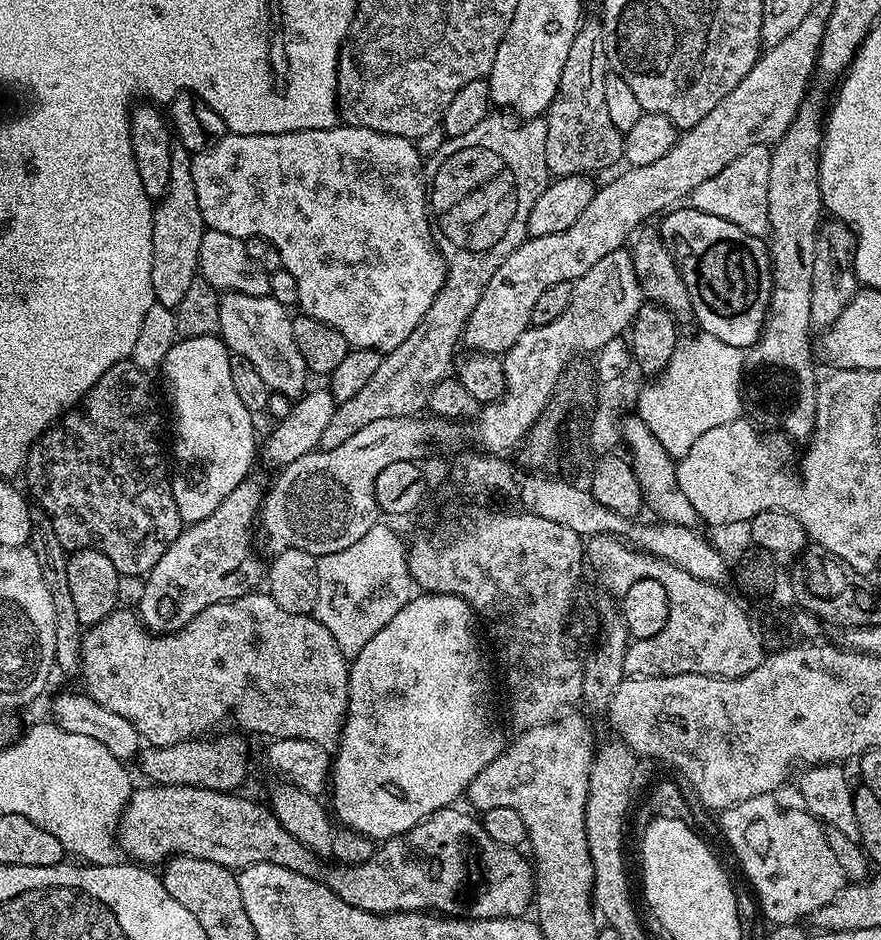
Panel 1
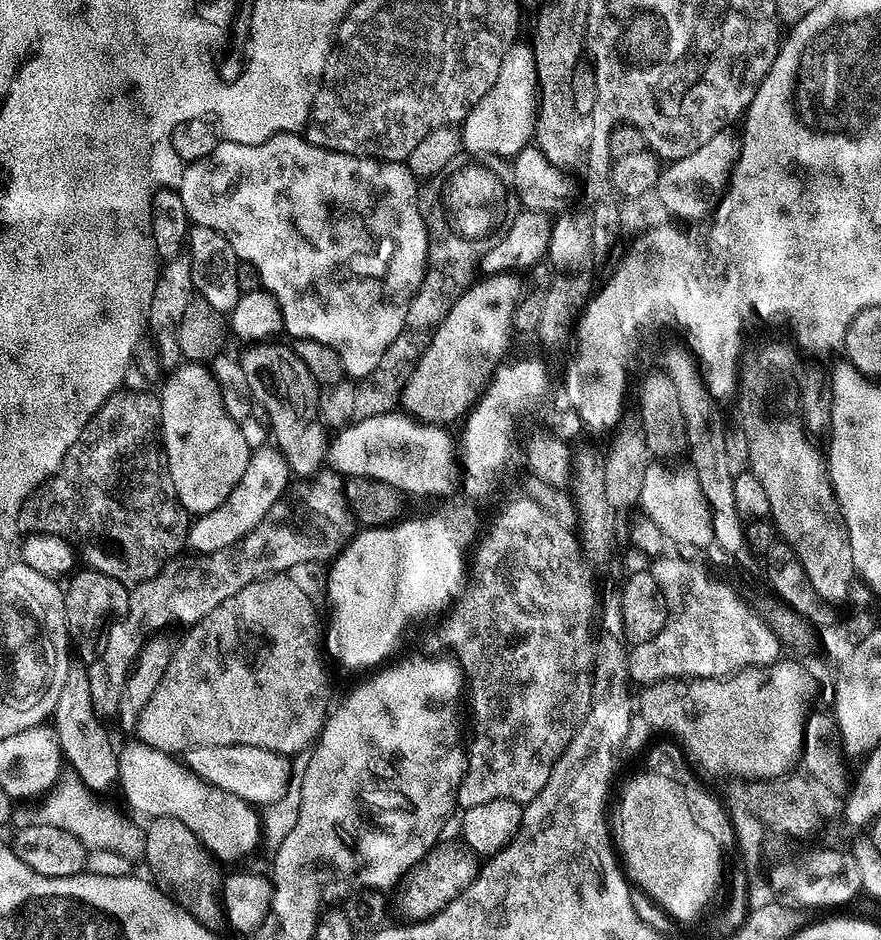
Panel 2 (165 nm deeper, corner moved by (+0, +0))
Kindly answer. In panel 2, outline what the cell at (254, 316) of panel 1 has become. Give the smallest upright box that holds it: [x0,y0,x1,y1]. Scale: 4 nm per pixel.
[240,342,330,478]

